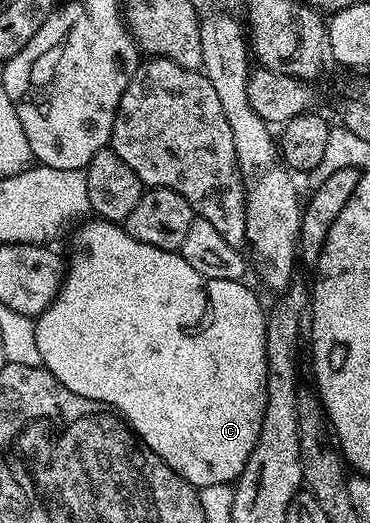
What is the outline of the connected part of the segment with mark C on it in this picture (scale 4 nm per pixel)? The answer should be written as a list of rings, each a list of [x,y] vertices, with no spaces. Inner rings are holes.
[[[94,217],[89,221],[83,222],[79,227],[82,228],[79,229],[78,236],[74,239],[74,256],[68,259],[68,270],[65,272],[65,279],[62,282],[62,287],[59,289],[58,295],[51,301],[50,307],[41,315],[37,316],[34,325],[36,329],[36,345],[40,345],[42,366],[45,367],[47,371],[54,374],[64,386],[68,389],[72,389],[72,393],[80,393],[80,397],[88,397],[97,403],[104,403],[107,407],[117,412],[117,414],[129,424],[135,436],[137,436],[145,446],[149,447],[150,450],[156,452],[156,454],[178,474],[180,479],[188,481],[191,485],[199,489],[206,486],[220,485],[221,483],[233,484],[241,477],[244,465],[248,465],[248,457],[252,453],[252,449],[260,437],[262,418],[264,417],[264,409],[266,408],[266,311],[264,307],[258,304],[257,297],[245,287],[247,285],[245,282],[206,279],[200,273],[196,273],[196,269],[192,269],[192,265],[188,265],[188,261],[184,261],[184,257],[179,252],[156,249],[156,245],[146,245],[144,241],[136,241],[127,233],[125,226],[110,223],[107,219]]]

